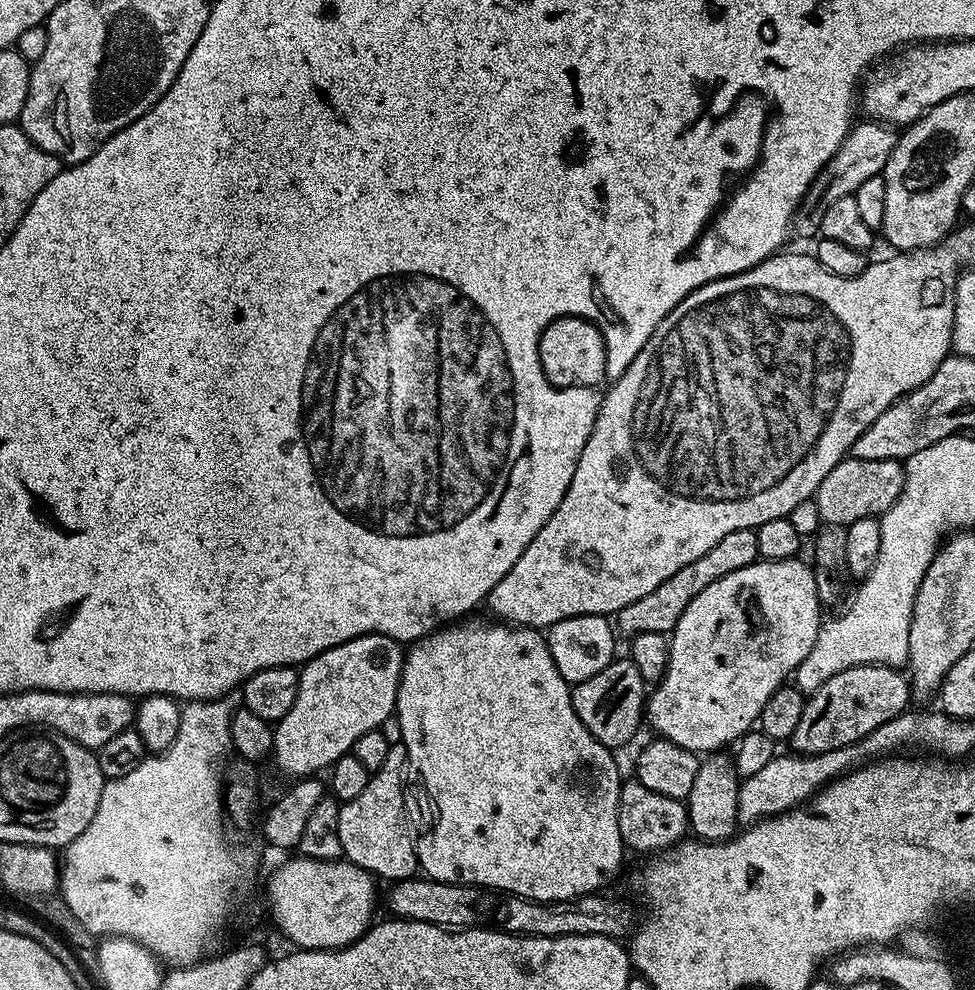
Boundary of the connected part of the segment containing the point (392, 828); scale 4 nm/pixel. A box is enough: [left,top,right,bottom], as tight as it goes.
[338,742,418,881]

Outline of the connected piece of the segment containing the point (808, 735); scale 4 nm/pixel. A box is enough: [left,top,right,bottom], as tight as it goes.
[788,664,912,756]

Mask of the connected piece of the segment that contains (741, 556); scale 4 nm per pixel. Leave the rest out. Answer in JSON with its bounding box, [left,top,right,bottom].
[615,528,758,638]

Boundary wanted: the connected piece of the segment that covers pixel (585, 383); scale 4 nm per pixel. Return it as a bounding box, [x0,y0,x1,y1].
[539,316,608,388]

